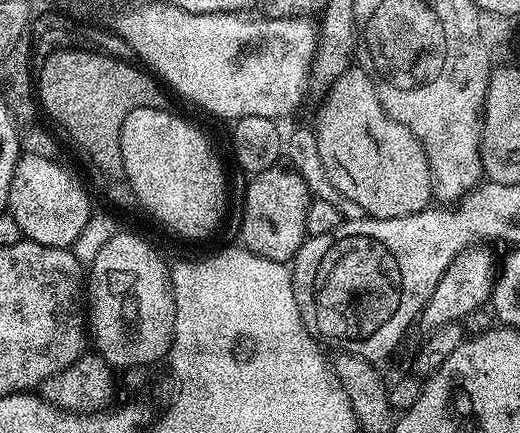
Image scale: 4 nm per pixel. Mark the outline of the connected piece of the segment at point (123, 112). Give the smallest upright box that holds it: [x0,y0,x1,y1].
[35,49,166,181]

